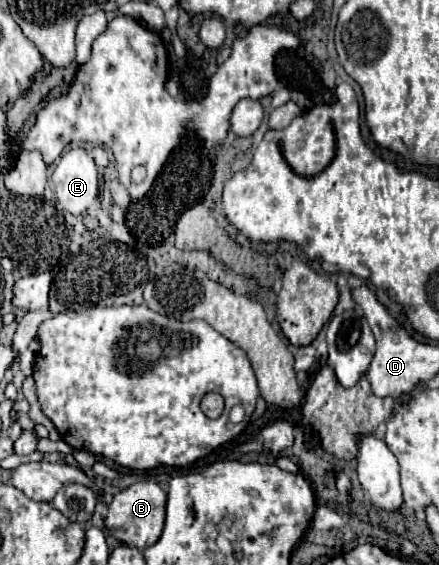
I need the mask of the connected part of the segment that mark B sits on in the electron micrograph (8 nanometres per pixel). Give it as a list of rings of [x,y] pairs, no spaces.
[[[142,481],[142,483],[130,485],[128,489],[114,495],[112,503],[108,505],[106,527],[118,541],[122,541],[130,547],[146,549],[158,541],[158,537],[164,529],[164,513],[166,513],[166,491],[156,483]]]

